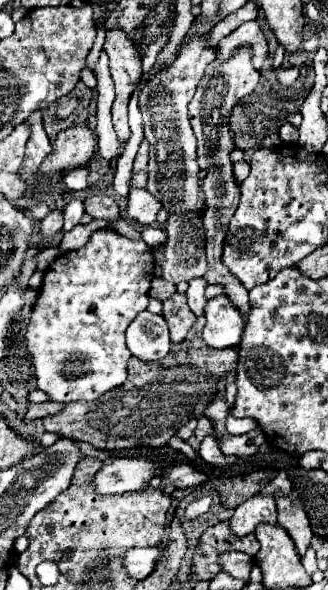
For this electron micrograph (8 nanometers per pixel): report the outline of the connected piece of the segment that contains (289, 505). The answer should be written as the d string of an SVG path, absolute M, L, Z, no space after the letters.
M292 492L290 496L276 494L276 506L278 506L278 524L282 528L286 528L286 532L290 534L290 538L296 544L298 554L304 556L304 552L310 546L312 528L310 528L308 516L300 504L298 492Z

